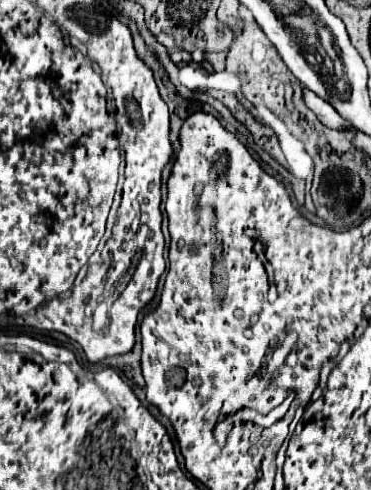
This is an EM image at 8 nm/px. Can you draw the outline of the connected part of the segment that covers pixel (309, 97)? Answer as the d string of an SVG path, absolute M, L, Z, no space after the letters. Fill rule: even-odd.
M302 90L302 98L304 98L304 104L318 116L318 120L330 128L336 128L336 130L352 130L350 124L332 108L332 104L328 104L326 100L318 98L314 92L310 90Z

